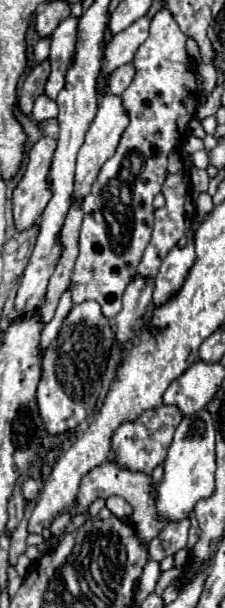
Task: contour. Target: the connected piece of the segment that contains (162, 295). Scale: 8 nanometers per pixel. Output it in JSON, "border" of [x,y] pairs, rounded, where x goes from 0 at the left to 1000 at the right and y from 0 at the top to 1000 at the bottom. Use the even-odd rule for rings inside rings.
{"border":[[[840,373],[831,400],[813,406],[769,406],[751,413],[751,419],[724,426],[724,436],[689,456],[689,479],[680,479],[689,502],[716,502],[724,495],[742,495],[760,485],[778,485],[796,479],[831,446],[867,433],[858,383],[867,383],[867,377]]]}

